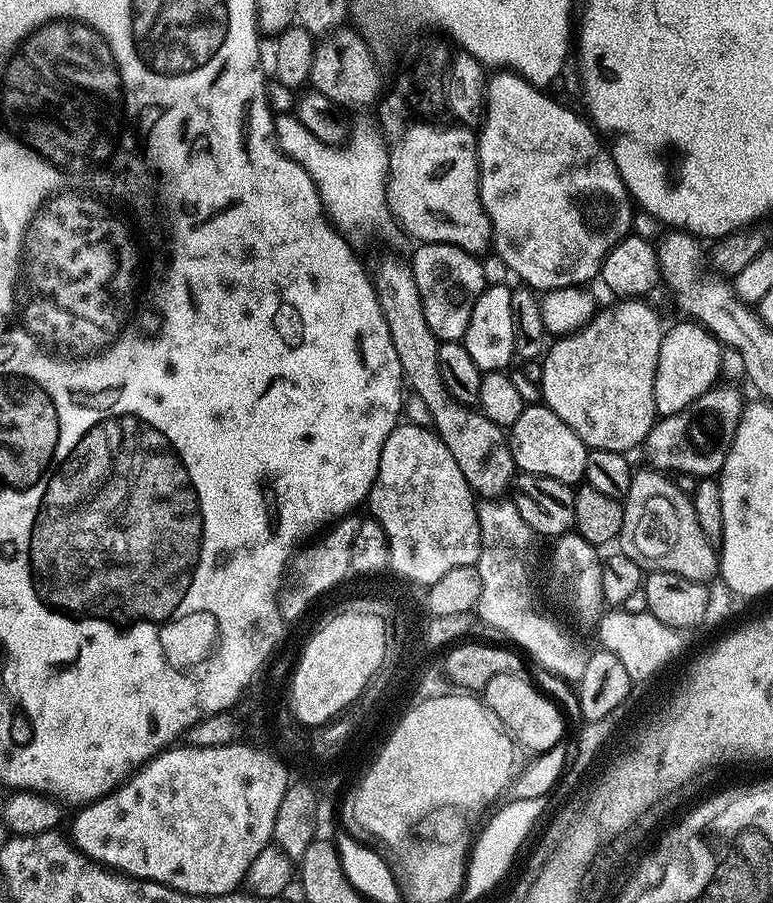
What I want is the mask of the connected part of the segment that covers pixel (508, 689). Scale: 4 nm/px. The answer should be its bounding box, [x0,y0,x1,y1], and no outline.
[482,672,564,754]

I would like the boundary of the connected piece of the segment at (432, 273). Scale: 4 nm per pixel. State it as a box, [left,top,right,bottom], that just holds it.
[410,244,484,342]

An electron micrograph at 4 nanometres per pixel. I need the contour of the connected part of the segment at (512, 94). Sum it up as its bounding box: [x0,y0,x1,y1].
[476,70,634,290]

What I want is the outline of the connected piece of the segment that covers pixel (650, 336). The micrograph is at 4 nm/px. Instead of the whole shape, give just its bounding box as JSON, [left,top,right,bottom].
[542,298,666,454]

